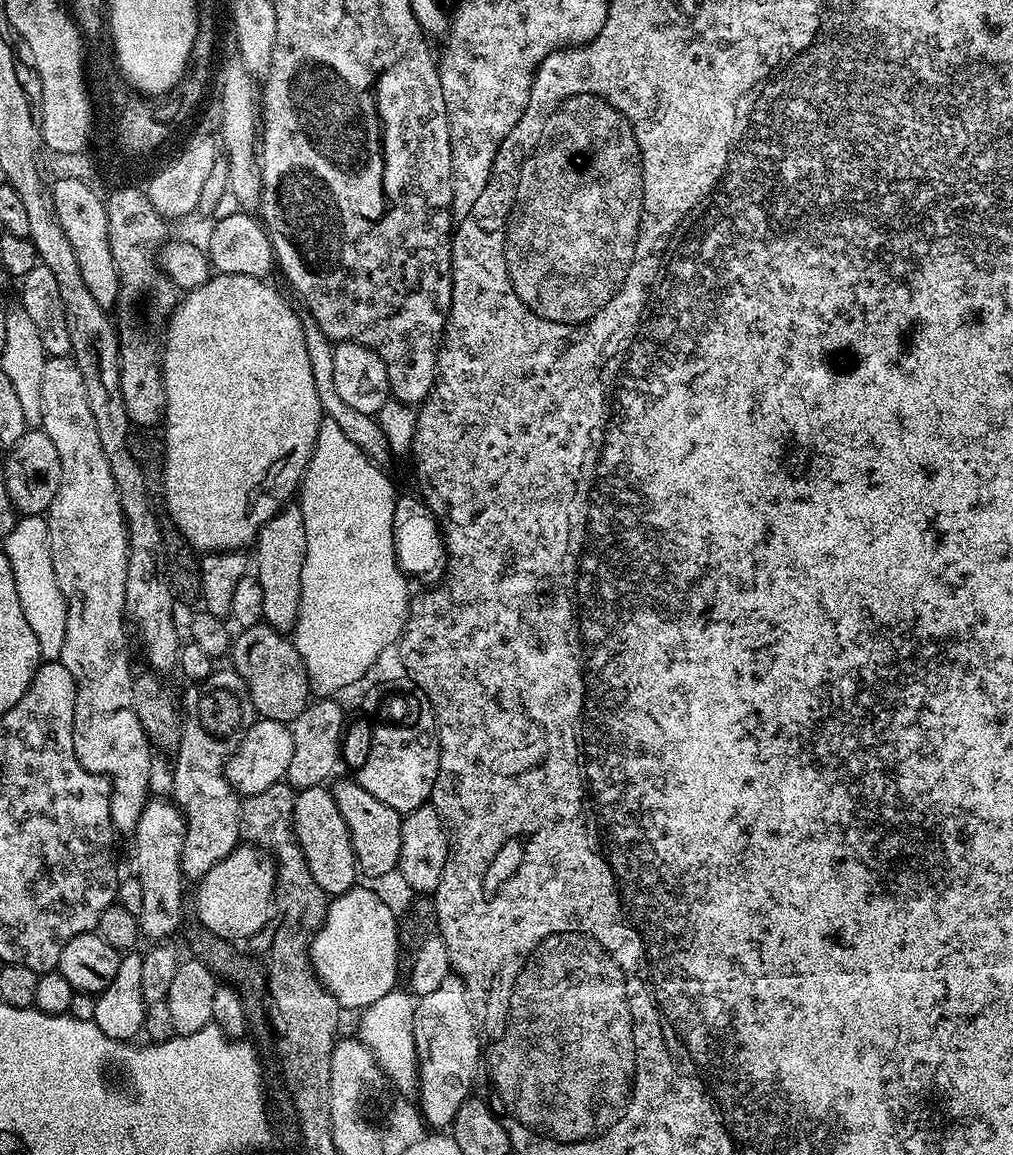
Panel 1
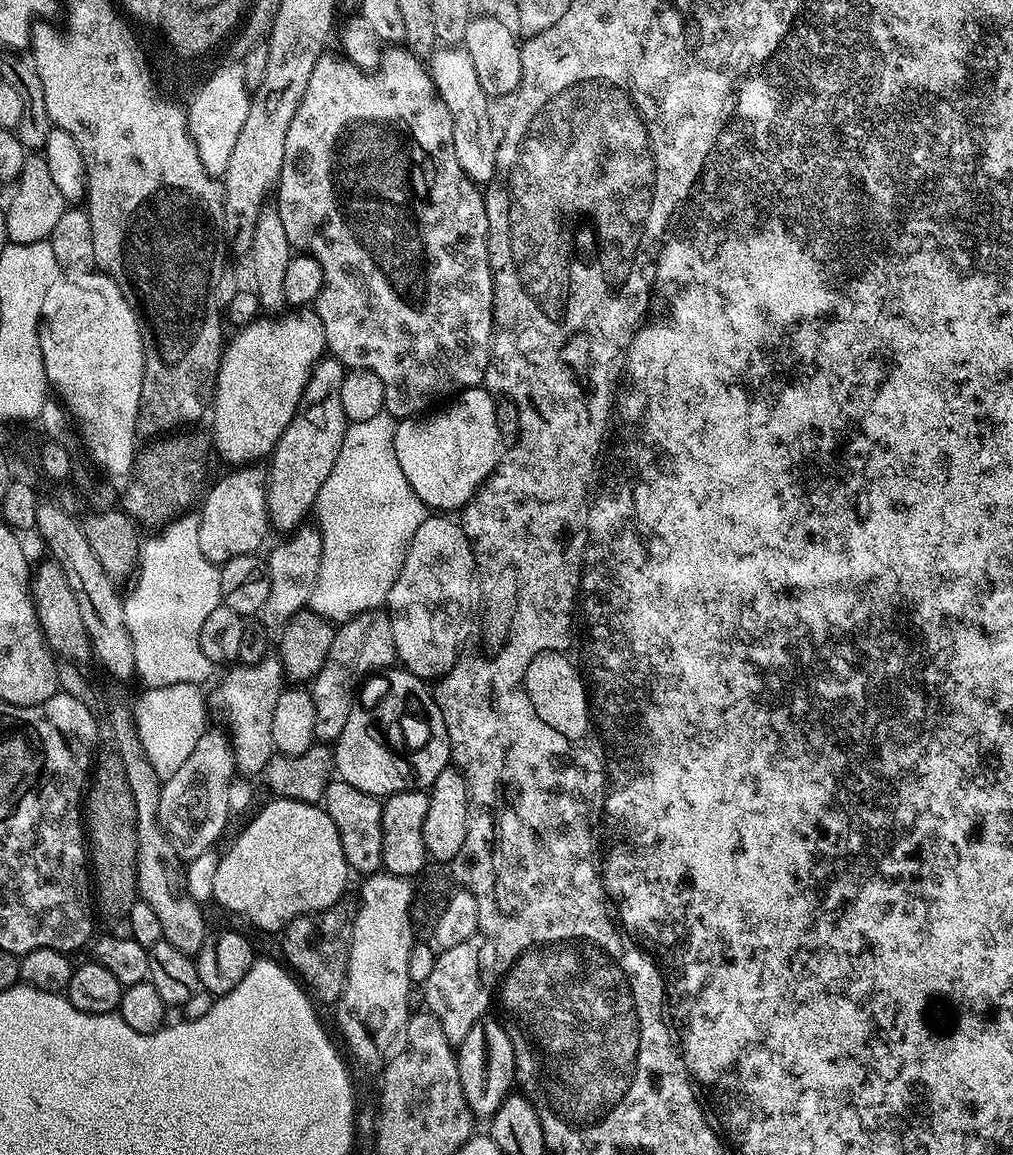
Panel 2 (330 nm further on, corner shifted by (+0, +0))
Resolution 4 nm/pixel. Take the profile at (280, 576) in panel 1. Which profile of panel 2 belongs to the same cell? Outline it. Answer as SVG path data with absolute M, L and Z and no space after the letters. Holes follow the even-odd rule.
M321 358L318 361L302 390L302 398L298 402L298 410L290 426L286 426L282 438L272 452L270 457L272 465L267 465L266 468L266 491L268 518L273 529L282 528L282 531L288 532L305 521L304 514L315 509L318 490L322 490L322 482L326 482L330 470L334 470L334 462L338 462L338 450L342 450L342 438L350 423L342 410L342 382L345 371L344 365L335 358Z

